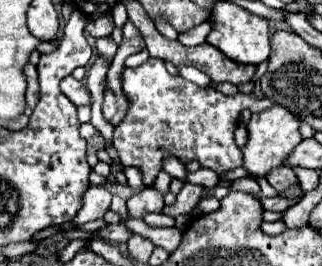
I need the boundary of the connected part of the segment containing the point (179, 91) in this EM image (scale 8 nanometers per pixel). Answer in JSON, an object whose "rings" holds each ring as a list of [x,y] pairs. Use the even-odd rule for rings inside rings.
{"rings":[[[149,58],[145,64],[137,68],[125,68],[123,70],[123,90],[129,100],[129,112],[125,120],[113,132],[113,146],[119,150],[119,156],[125,166],[135,166],[141,170],[145,186],[153,186],[157,174],[163,170],[165,156],[175,156],[183,164],[197,160],[203,168],[209,168],[217,172],[219,176],[223,176],[225,172],[233,168],[243,166],[243,154],[233,140],[233,132],[237,128],[241,110],[245,108],[249,108],[251,112],[259,110],[261,102],[253,94],[225,96],[213,88],[199,88],[197,84],[181,76],[171,76],[165,70],[163,60],[157,60],[157,58]]]}

